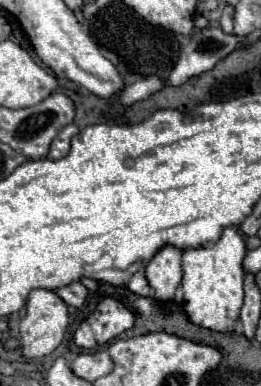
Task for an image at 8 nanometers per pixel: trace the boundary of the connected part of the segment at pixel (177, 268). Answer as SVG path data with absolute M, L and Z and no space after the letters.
M164 246L156 252L156 256L146 266L146 278L150 286L156 290L156 300L172 300L174 292L182 280L182 264L180 264L180 248Z

